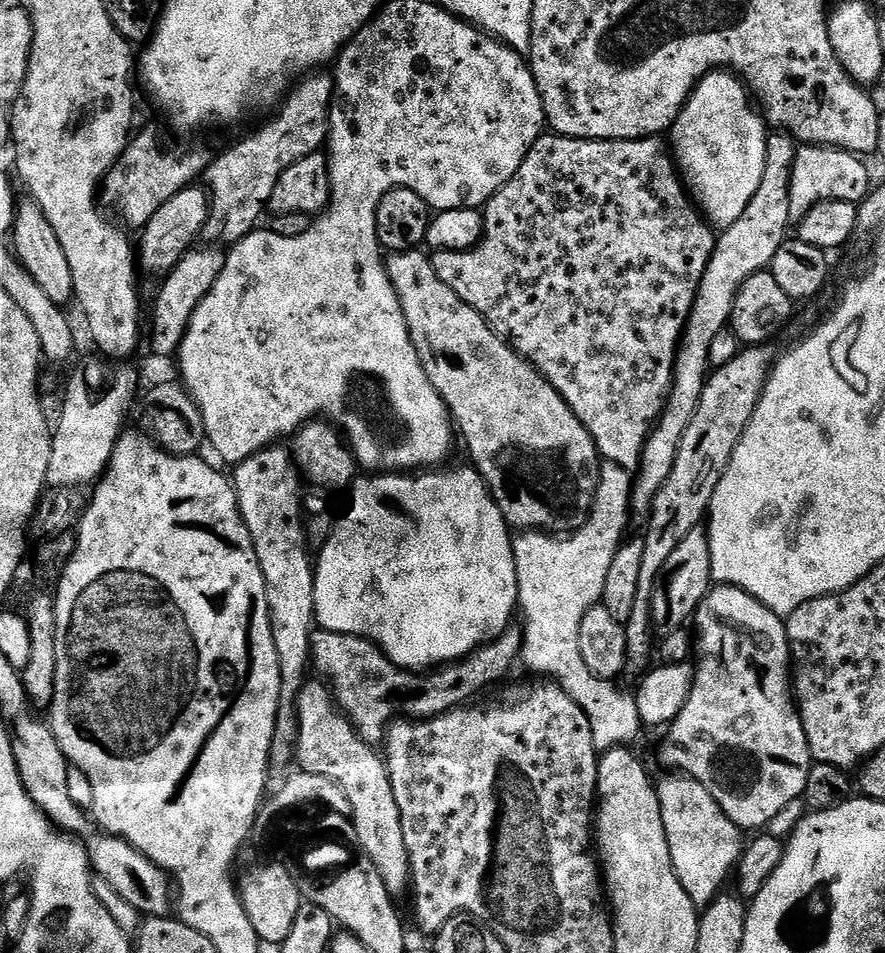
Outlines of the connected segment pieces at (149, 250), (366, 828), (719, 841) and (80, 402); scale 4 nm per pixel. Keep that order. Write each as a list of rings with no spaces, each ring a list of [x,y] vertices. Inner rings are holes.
[[[193,186],[183,188],[166,206],[150,218],[148,225],[139,233],[138,240],[138,264],[141,269],[153,272],[157,278],[167,276],[184,255],[203,237],[204,227],[208,221],[208,193],[203,187]],[[197,239],[197,240],[196,240]]]
[[[305,683],[300,691],[300,697],[296,700],[296,716],[300,720],[300,733],[296,739],[294,753],[295,763],[299,771],[310,774],[322,774],[342,788],[348,799],[350,824],[354,829],[354,840],[363,855],[382,874],[382,882],[386,882],[386,890],[394,898],[410,888],[410,873],[408,871],[408,855],[406,854],[406,838],[402,838],[402,818],[398,814],[398,802],[394,802],[394,790],[390,786],[388,777],[388,765],[381,753],[371,744],[367,744],[359,736],[348,720],[347,716],[336,706],[327,683]]]
[[[668,774],[664,781],[659,781],[656,793],[660,799],[660,809],[662,810],[662,822],[666,826],[666,838],[670,846],[670,858],[676,871],[678,882],[682,882],[682,890],[690,894],[690,898],[695,902],[697,909],[703,910],[721,895],[724,883],[729,883],[734,869],[740,862],[742,855],[742,840],[740,836],[742,829],[734,822],[730,822],[728,815],[714,802],[710,790],[702,786],[696,780],[691,780],[689,776],[683,774]]]
[[[91,354],[72,372],[68,385],[64,388],[64,405],[60,408],[60,417],[55,417],[52,434],[52,453],[50,454],[50,470],[48,483],[53,489],[83,489],[83,484],[95,485],[108,471],[108,463],[112,461],[114,446],[118,438],[126,430],[124,424],[128,420],[128,411],[136,400],[136,387],[140,384],[140,376],[131,368],[131,363],[117,362],[100,354]]]

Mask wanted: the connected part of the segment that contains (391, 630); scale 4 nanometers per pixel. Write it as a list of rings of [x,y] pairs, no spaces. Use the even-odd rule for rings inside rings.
[[[471,466],[465,468],[441,467],[439,470],[420,470],[415,474],[386,472],[383,474],[364,474],[352,481],[348,496],[348,509],[336,524],[336,529],[328,536],[320,560],[315,561],[314,571],[314,610],[316,624],[326,632],[354,634],[373,640],[389,658],[400,668],[409,670],[432,670],[441,664],[452,664],[469,656],[475,648],[482,648],[489,640],[502,635],[513,623],[512,611],[517,611],[519,598],[518,578],[515,572],[512,553],[513,533],[504,520],[502,510],[494,502],[486,482],[479,472]]]

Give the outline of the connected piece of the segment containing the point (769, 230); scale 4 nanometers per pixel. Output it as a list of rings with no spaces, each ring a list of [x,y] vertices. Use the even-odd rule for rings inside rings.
[[[776,130],[769,135],[766,142],[766,170],[762,170],[762,183],[758,185],[754,198],[750,198],[746,214],[742,214],[734,226],[723,229],[717,235],[714,254],[706,266],[706,274],[702,274],[702,286],[699,287],[690,318],[684,327],[680,348],[676,351],[672,389],[664,413],[648,436],[640,467],[634,476],[630,512],[640,522],[647,521],[658,490],[662,490],[666,478],[670,478],[670,470],[674,470],[674,462],[678,458],[682,434],[686,434],[686,426],[690,426],[690,418],[694,418],[698,410],[704,383],[710,375],[710,344],[731,325],[734,302],[746,278],[765,271],[789,235],[788,227],[793,223],[790,218],[790,178],[794,174],[797,147],[797,141],[786,132]]]

